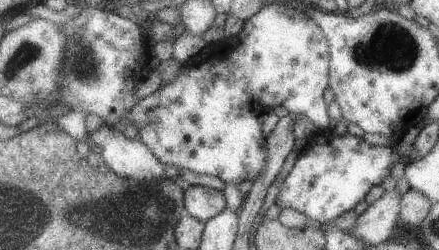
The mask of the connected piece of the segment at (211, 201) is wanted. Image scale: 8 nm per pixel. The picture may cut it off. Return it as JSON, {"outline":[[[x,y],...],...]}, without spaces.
{"outline":[[[191,186],[186,191],[188,213],[207,223],[217,218],[228,208],[228,197],[224,191],[208,186]]]}

